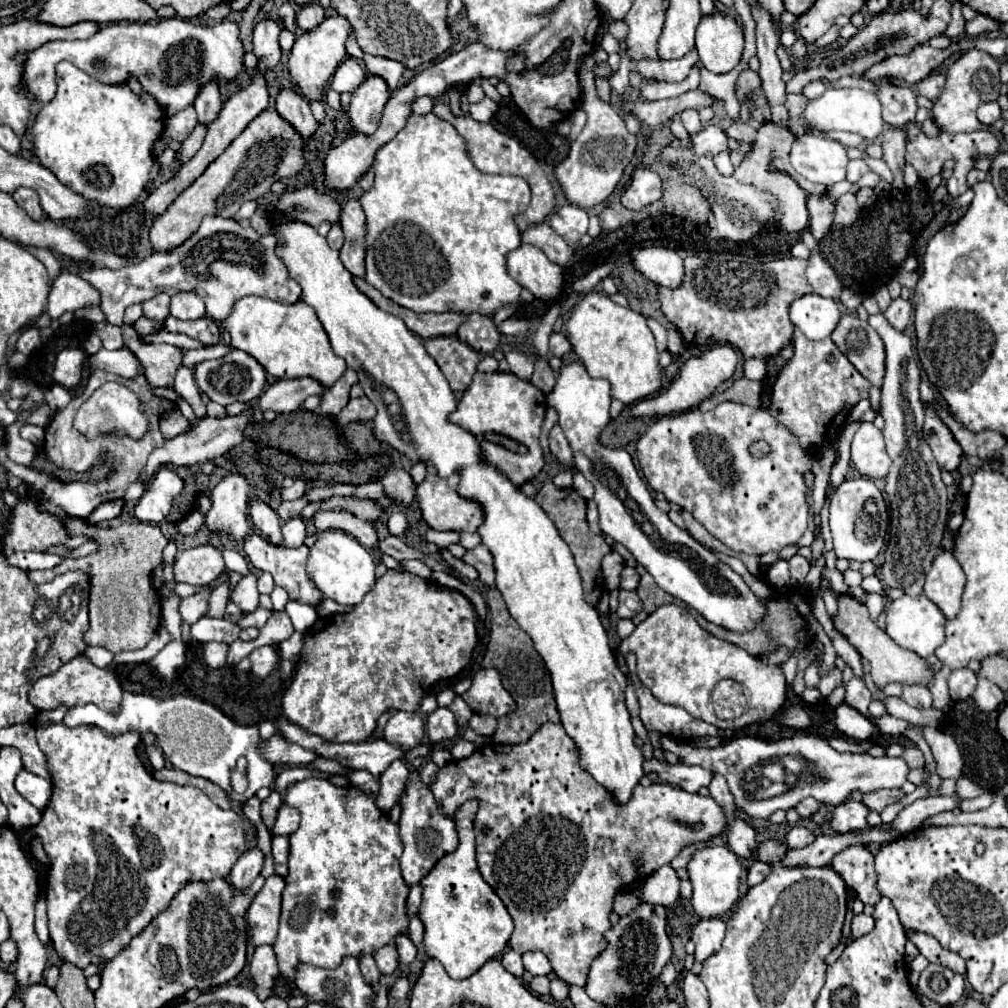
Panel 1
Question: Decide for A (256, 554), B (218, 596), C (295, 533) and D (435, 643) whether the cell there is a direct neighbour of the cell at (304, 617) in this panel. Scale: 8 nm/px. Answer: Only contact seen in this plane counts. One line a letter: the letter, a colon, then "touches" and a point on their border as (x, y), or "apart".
A: touches (303, 601)
B: apart
C: apart
D: touches (312, 624)

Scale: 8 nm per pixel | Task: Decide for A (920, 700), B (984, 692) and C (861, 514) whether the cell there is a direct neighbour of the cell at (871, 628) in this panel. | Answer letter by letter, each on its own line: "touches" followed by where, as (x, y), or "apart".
A: touches (916, 683)
B: apart
C: apart

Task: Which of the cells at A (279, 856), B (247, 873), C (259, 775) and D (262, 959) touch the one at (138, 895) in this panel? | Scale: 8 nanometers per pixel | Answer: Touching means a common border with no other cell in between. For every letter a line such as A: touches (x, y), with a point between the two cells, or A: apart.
A: apart
B: touches (236, 860)
C: touches (102, 728)
D: apart

